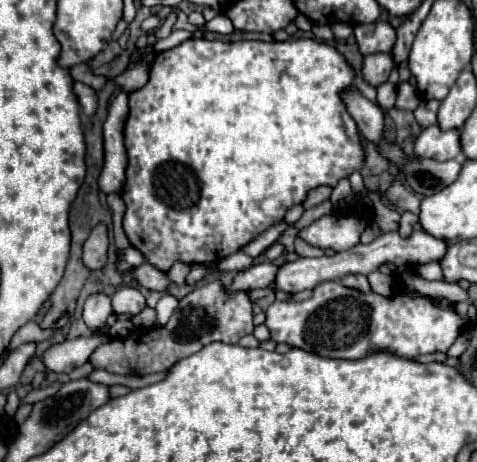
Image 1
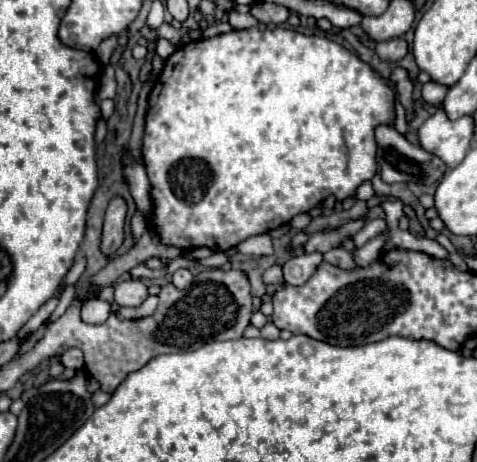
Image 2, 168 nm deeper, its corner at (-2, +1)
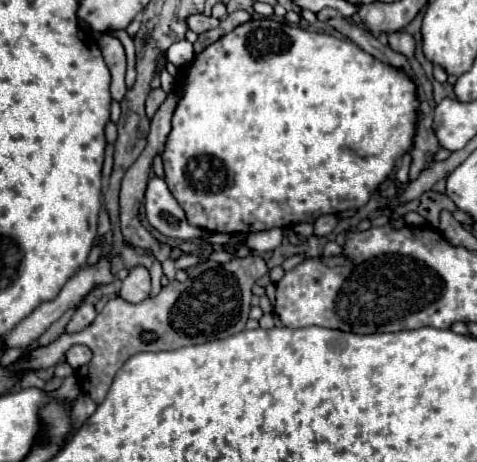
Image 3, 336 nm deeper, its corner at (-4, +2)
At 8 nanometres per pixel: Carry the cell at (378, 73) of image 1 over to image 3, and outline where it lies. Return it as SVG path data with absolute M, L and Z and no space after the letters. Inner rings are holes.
M396 31L396 33L390 33L388 35L388 47L396 53L402 53L406 57L412 57L414 55L414 49L416 49L416 43L412 39L412 35L408 35L406 31Z

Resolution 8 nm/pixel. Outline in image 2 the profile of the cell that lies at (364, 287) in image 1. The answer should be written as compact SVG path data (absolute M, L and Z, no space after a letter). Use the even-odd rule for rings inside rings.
M332 248L332 250L328 250L328 252L324 254L324 260L330 262L330 264L334 264L334 266L340 266L340 268L344 268L344 270L356 268L356 264L354 264L354 260L352 260L352 254L346 252L344 248Z

